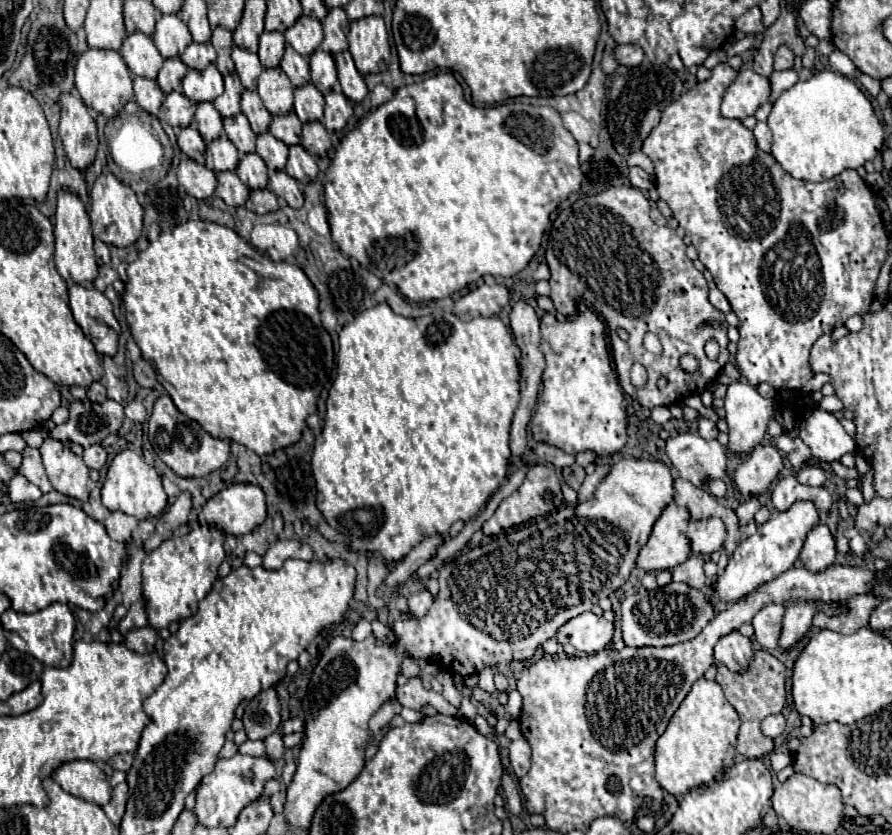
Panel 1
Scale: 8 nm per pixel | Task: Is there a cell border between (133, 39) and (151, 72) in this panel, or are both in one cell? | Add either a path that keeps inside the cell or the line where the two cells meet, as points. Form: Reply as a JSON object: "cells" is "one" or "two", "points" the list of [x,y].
{"cells":"one","points":[[151,58]]}

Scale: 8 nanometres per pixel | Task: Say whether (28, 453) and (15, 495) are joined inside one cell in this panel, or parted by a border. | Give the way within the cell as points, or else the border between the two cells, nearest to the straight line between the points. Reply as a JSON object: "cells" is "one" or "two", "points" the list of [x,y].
{"cells":"two","points":[[17,473],[21,474],[22,476],[25,476],[30,482],[32,482],[32,484],[38,486],[38,488],[40,488],[40,490],[44,493]]}

